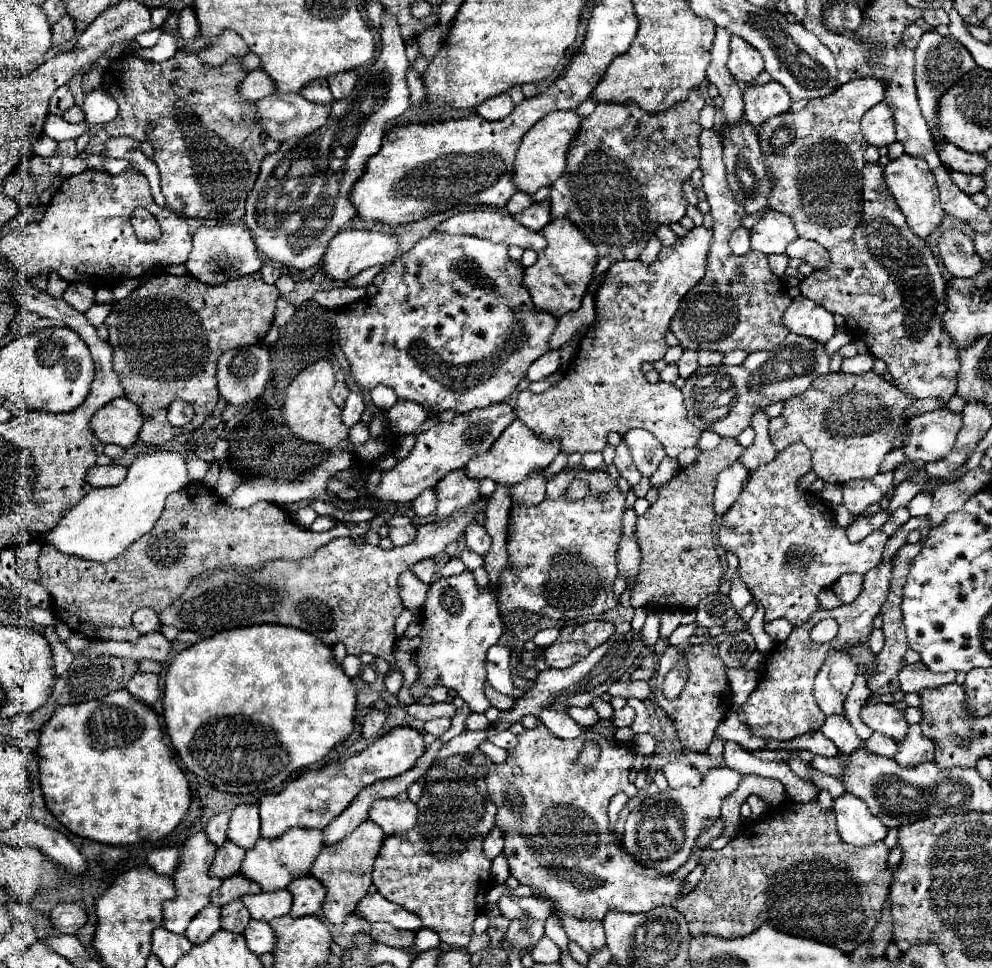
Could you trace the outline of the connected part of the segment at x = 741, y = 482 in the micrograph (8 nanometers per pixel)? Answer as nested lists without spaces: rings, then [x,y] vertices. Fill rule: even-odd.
[[[733,464],[723,472],[719,472],[715,484],[715,512],[717,514],[727,512],[727,508],[733,506],[733,502],[739,498],[747,482],[749,482],[749,472],[743,464]]]

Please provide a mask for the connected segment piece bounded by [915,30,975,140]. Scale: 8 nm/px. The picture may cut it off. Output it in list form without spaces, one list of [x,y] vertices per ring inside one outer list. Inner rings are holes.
[[[927,30],[927,32],[923,32],[919,46],[915,48],[915,64],[917,64],[915,84],[917,84],[921,112],[929,124],[935,140],[943,140],[943,136],[939,136],[939,132],[935,132],[935,104],[939,102],[939,96],[945,92],[945,88],[949,88],[951,84],[955,84],[955,80],[959,80],[959,76],[963,76],[965,72],[975,68],[975,62],[971,58],[971,54],[967,52],[967,48],[963,44],[959,44],[953,36],[941,36],[935,30]]]

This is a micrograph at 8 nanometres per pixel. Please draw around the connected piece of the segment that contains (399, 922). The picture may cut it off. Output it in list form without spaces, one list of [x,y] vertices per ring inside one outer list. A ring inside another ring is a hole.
[[[379,892],[363,896],[355,906],[355,914],[365,918],[371,924],[373,922],[389,922],[395,928],[413,930],[413,932],[417,932],[421,928],[419,918],[411,916],[411,912],[407,912],[405,908],[399,908],[397,904],[387,902]]]

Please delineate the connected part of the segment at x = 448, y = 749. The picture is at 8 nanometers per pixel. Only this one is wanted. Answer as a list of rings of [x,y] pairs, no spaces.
[[[485,728],[485,730],[475,730],[475,732],[465,730],[465,732],[459,734],[457,738],[449,740],[447,744],[443,744],[443,748],[439,750],[437,762],[447,760],[451,754],[469,754],[469,752],[473,752],[475,748],[481,746],[481,742],[487,740],[487,732],[489,732],[489,728]]]

